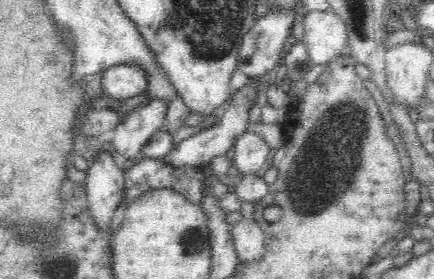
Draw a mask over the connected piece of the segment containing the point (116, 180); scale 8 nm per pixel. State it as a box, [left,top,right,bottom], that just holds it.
[85,142,126,226]

